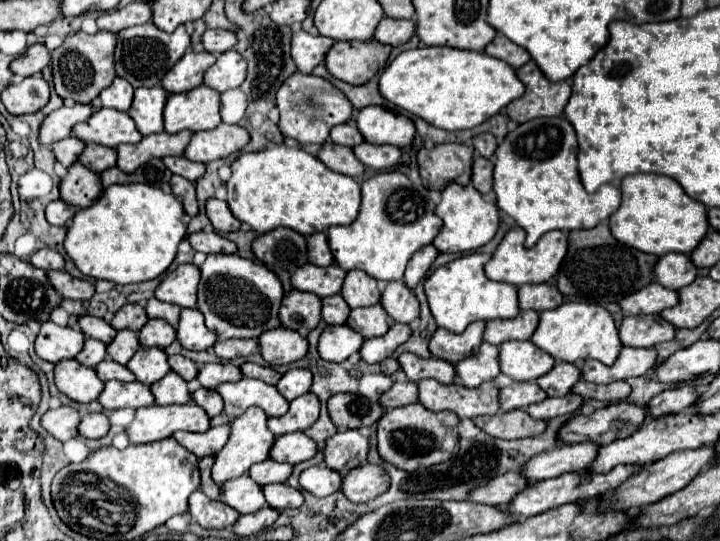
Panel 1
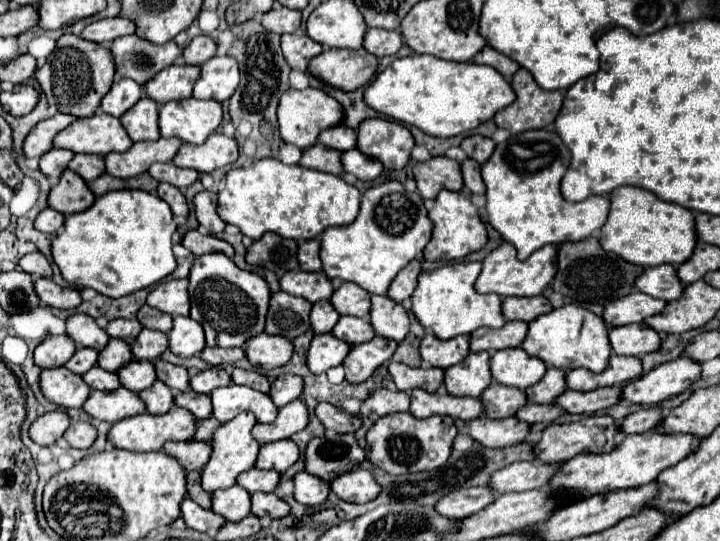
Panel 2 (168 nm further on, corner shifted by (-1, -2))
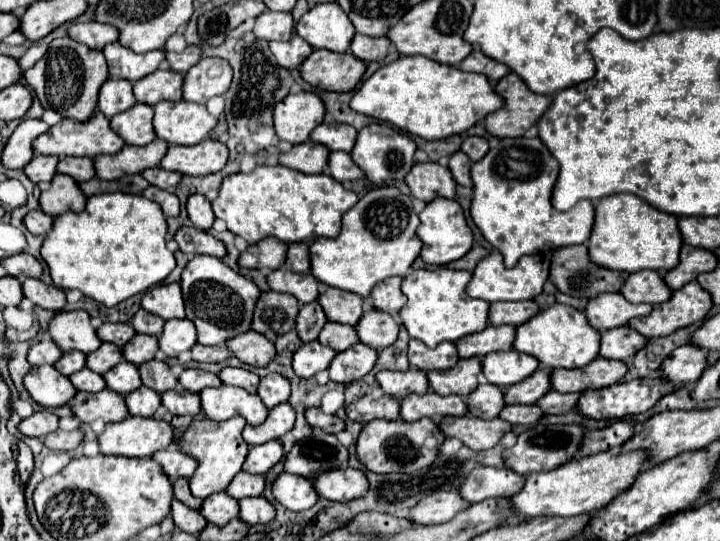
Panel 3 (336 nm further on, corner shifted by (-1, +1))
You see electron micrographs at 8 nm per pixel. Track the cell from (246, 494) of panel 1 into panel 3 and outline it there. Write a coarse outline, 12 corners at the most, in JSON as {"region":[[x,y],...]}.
{"region":[[226,491],[204,499],[200,513],[226,525],[240,513],[238,499]]}

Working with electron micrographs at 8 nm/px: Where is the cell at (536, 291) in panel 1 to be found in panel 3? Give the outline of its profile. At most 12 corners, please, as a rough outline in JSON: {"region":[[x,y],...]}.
{"region":[[532,301],[492,303],[492,325],[522,325],[540,311]]}

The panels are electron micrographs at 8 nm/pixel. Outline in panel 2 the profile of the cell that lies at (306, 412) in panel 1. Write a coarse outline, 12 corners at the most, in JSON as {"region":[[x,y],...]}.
{"region":[[302,400],[278,410],[272,424],[256,424],[252,436],[260,444],[290,438],[308,424]]}

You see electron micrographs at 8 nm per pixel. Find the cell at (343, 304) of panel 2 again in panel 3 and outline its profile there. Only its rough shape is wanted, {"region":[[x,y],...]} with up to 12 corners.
{"region":[[330,287],[318,297],[328,321],[356,325],[364,299]]}

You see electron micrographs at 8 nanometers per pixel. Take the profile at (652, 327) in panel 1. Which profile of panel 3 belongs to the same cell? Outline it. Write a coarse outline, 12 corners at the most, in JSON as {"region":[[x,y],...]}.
{"region":[[622,325],[602,331],[600,355],[626,361],[648,339]]}

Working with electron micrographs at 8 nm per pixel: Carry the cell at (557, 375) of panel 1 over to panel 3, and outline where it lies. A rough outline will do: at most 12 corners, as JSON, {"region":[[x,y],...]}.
{"region":[[538,369],[528,379],[506,389],[506,403],[536,403],[544,397],[550,369]]}

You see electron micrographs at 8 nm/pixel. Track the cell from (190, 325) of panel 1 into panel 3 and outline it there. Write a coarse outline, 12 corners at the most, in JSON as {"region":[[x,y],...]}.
{"region":[[190,319],[166,321],[158,343],[168,357],[196,345]]}

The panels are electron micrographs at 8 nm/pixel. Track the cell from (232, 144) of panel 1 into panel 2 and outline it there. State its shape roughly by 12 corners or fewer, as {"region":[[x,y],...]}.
{"region":[[214,132],[200,146],[182,144],[178,168],[212,172],[238,158],[234,138]]}

